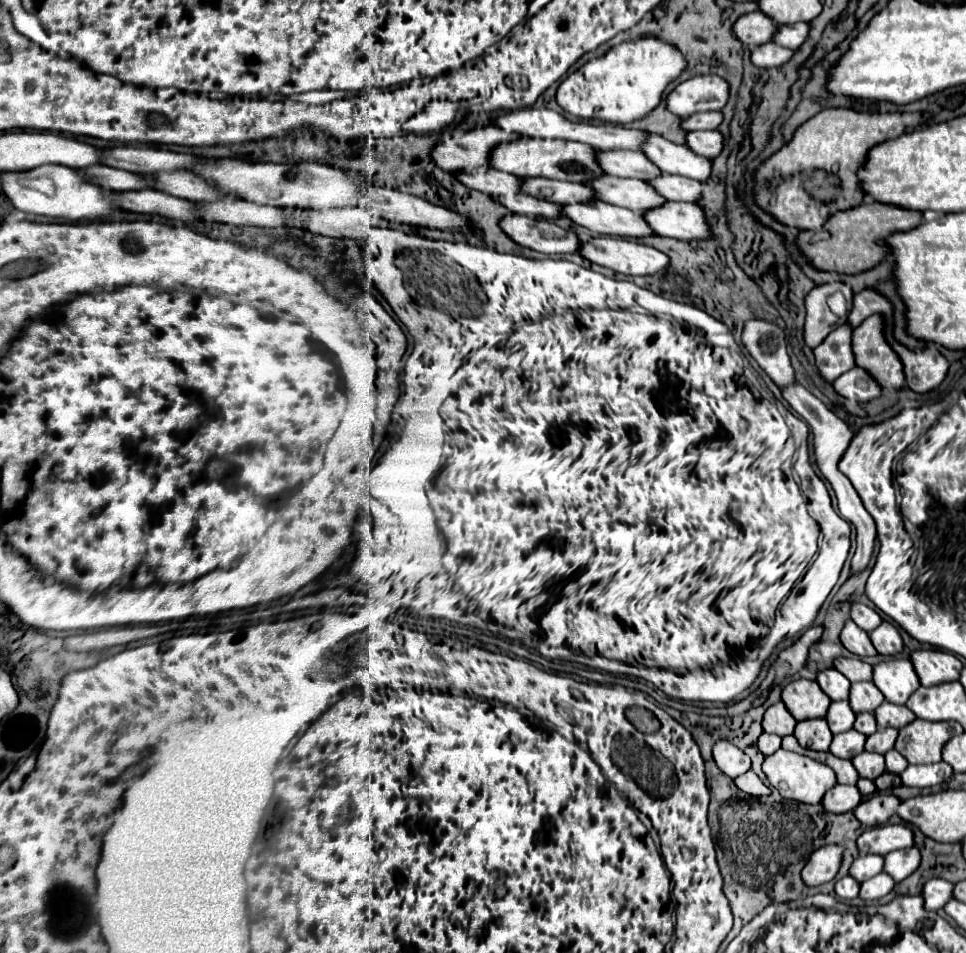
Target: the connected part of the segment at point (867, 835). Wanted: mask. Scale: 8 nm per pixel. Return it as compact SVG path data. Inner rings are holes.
M885 824L885 826L875 826L867 832L863 832L857 838L857 846L859 846L861 854L869 852L869 854L885 856L887 852L915 846L915 836L913 836L913 830L905 824L901 824L901 826Z

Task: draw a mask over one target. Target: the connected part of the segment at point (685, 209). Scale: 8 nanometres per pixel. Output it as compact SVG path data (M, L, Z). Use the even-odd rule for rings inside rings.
M667 202L661 208L643 214L649 226L659 236L675 240L709 240L713 228L705 216L705 210L693 202Z

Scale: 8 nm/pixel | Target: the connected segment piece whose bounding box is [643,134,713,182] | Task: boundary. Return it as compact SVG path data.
M657 134L649 138L649 142L643 146L643 152L667 174L679 174L699 182L705 182L711 176L711 158L697 156L685 144L673 144Z

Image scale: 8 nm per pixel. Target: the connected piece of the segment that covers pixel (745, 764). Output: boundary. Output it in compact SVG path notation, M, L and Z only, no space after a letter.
M719 740L713 746L713 758L715 758L719 770L723 774L727 774L729 778L741 776L743 772L747 772L751 768L751 758L737 746L729 744L727 740Z

